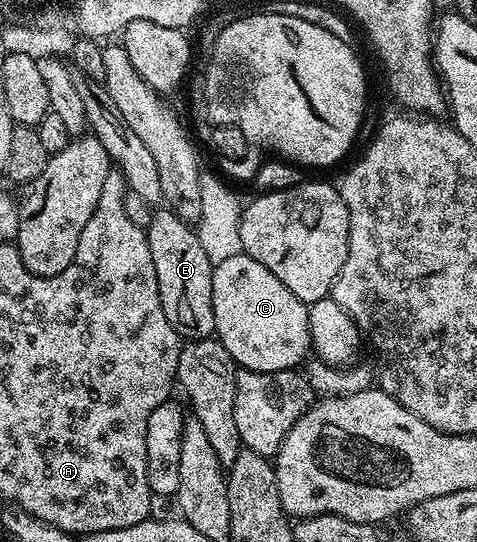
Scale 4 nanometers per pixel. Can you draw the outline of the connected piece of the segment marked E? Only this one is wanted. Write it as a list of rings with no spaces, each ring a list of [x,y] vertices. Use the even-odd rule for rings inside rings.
[[[164,208],[154,211],[145,233],[149,256],[153,256],[153,268],[157,272],[157,292],[161,296],[161,308],[165,308],[165,320],[173,324],[180,339],[212,337],[215,334],[213,267],[201,248],[201,240],[196,231],[174,210]]]

